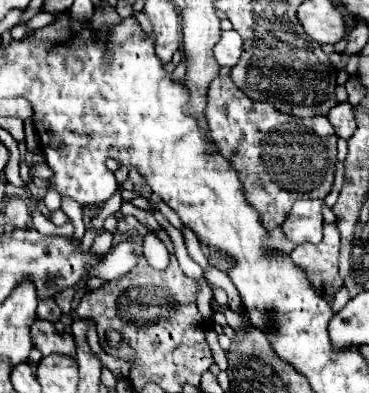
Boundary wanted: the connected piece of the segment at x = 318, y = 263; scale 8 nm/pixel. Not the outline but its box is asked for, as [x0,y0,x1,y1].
[291,224,343,296]

